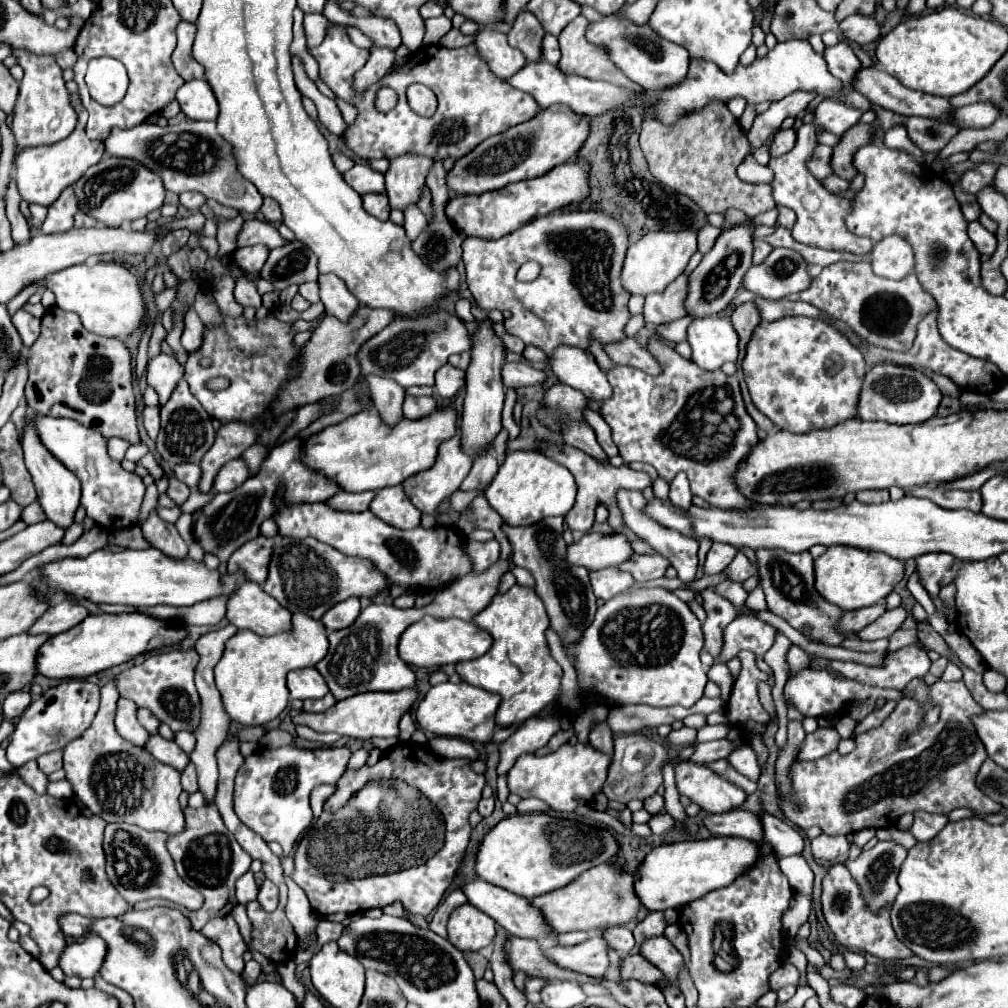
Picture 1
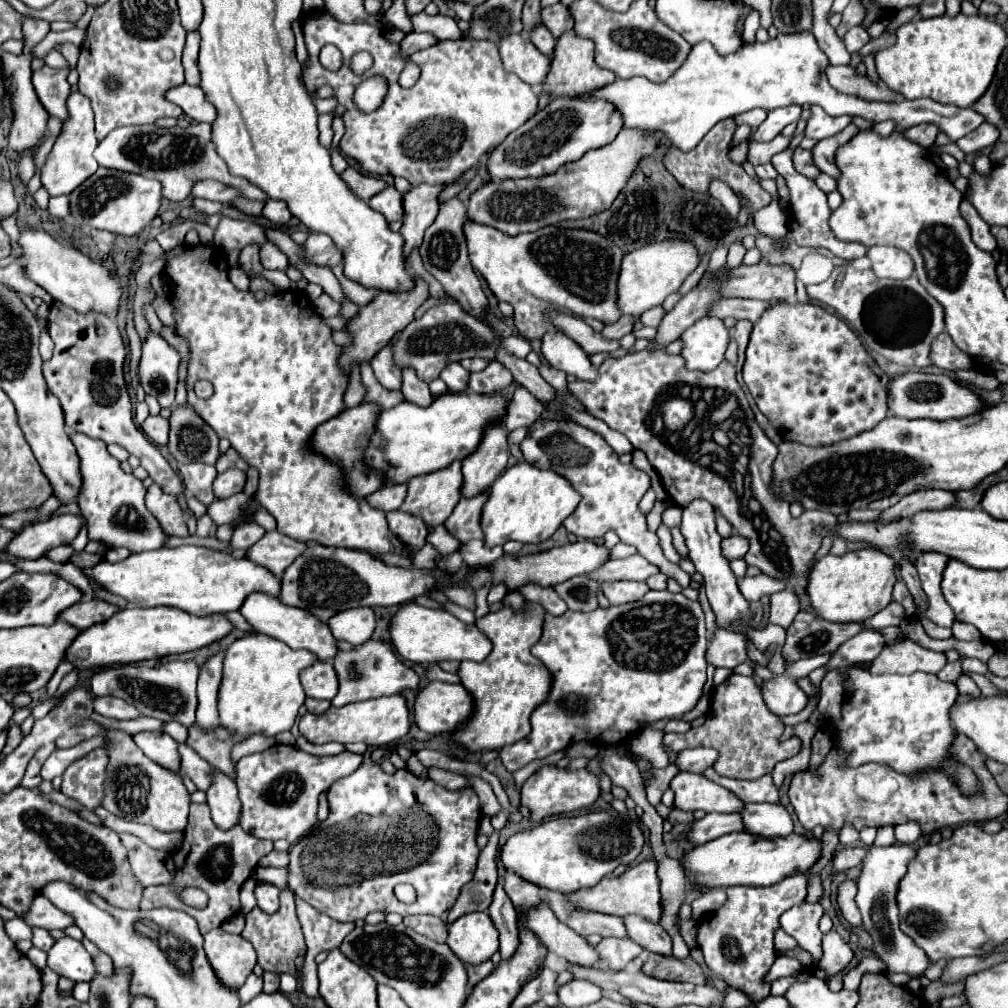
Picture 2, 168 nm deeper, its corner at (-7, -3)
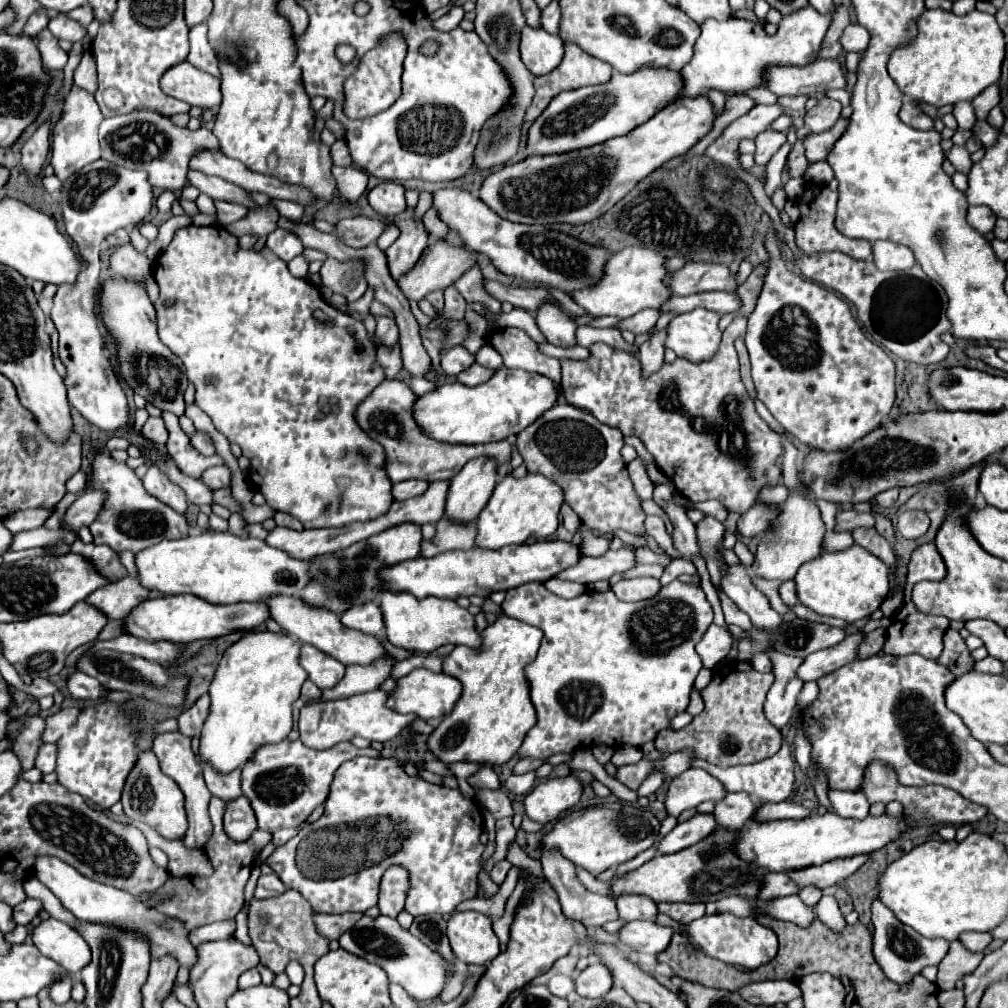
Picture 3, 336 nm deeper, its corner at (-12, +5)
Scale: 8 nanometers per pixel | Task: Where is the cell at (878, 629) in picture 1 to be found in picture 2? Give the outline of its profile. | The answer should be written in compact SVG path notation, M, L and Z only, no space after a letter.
M863 630L857 636L853 636L851 640L847 640L845 644L841 644L823 668L835 670L835 668L845 668L845 664L857 666L857 664L871 662L877 658L877 654L881 652L883 646L885 646L885 638L879 632Z

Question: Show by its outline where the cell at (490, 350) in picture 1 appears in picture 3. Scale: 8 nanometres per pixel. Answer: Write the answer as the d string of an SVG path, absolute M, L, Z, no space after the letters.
M488 456L470 460L450 482L446 516L450 520L474 522L494 492L496 470L496 460Z

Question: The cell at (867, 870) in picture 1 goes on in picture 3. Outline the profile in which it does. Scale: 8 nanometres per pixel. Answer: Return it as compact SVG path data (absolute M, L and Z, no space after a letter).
M878 898L872 902L872 924L876 928L876 932L874 932L874 958L880 964L880 968L884 970L884 974L898 984L910 982L916 974L920 974L920 970L924 966L940 964L940 960L948 952L946 940L928 940L928 938L920 936L918 932L914 932L912 928L908 928L906 924L900 924L896 920L896 914L892 914L892 910L888 906L884 906Z

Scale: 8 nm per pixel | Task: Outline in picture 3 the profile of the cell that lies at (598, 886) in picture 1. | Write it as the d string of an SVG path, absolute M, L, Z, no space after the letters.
M718 828L712 836L700 840L698 844L684 848L676 854L658 854L650 862L642 864L640 868L622 874L610 880L612 896L622 894L636 894L648 896L656 904L660 902L712 902L724 896L748 896L754 898L760 890L760 878L764 874L762 868L744 864L732 850L736 834L728 832L726 828Z

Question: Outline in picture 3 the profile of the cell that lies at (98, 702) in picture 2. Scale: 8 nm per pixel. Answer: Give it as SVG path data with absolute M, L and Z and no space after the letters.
M72 672L68 676L66 688L70 690L72 698L84 698L84 700L106 698L108 694L108 690L102 684L96 684L96 680L84 672Z

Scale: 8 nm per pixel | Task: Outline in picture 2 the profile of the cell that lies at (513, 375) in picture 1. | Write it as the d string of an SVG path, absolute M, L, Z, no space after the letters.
M491 362L483 372L475 372L469 376L469 390L477 394L493 394L507 388L513 382L511 372L503 368L499 362Z

